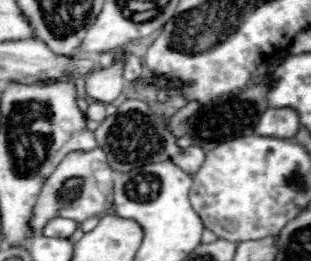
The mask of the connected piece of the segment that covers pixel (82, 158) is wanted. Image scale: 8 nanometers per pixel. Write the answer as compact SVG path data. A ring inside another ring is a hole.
M100 148L92 152L72 152L44 182L28 226L32 230L32 236L36 236L42 232L48 220L54 220L58 216L82 224L86 218L106 214L112 208L112 202L112 168L106 162L106 154Z

